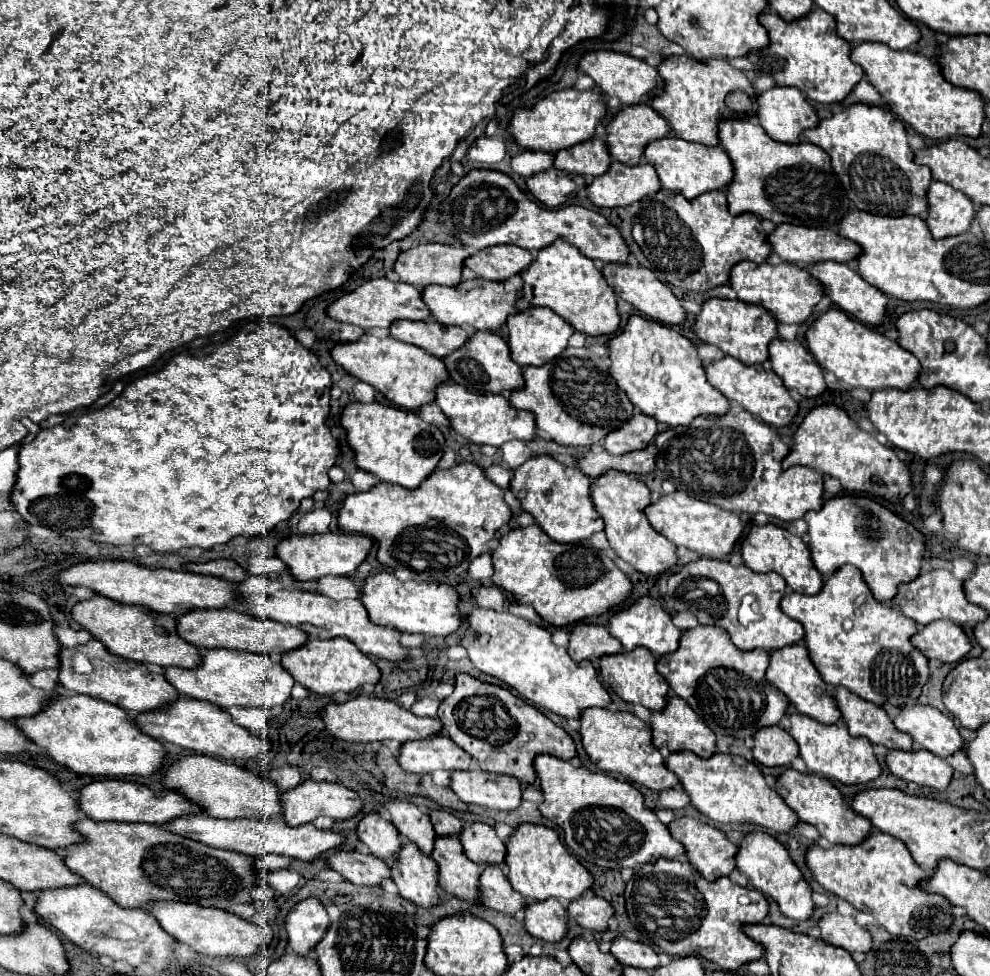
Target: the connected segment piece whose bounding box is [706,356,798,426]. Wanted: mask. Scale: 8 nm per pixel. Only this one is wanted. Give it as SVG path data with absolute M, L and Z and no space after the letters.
M724 356L722 360L712 362L706 366L708 382L720 390L728 400L736 400L744 410L762 418L770 426L786 426L798 412L798 404L790 398L788 390L784 388L782 380L772 370L764 370L764 366L744 366L736 358Z

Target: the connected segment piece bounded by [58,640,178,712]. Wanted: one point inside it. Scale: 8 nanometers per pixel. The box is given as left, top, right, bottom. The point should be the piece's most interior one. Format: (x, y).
(130, 685)

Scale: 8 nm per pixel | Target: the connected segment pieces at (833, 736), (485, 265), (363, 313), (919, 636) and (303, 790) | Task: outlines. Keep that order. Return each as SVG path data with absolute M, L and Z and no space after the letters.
M804 714L790 716L790 736L800 746L800 756L806 762L808 770L818 776L838 780L842 784L864 784L876 780L880 776L880 764L872 752L872 744L868 738L848 736L844 724L820 724Z
M492 246L466 258L464 266L472 268L484 280L502 282L514 274L520 274L530 262L532 254L528 250L516 246Z
M374 278L374 280L364 282L356 290L332 302L326 308L326 314L338 322L348 322L364 330L370 326L388 328L394 320L428 320L430 318L430 310L422 302L420 290L416 286L404 284L404 282L390 282L388 278Z
M936 620L922 630L918 630L910 638L912 646L918 648L928 660L940 660L940 662L960 662L972 648L968 636L964 630L948 620Z
M306 780L302 784L298 784L292 790L286 790L280 794L280 808L282 808L282 818L286 820L286 824L292 826L300 826L300 824L308 824L318 816L330 816L334 820L344 820L344 818L352 818L354 814L360 812L362 808L362 800L358 798L358 794L354 790L348 790L346 786L338 784L338 782L316 782L316 780Z

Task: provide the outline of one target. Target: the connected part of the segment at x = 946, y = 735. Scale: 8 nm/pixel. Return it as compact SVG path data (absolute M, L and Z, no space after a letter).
M914 704L902 706L900 712L902 714L894 718L894 726L900 732L910 734L916 748L926 748L932 754L944 758L964 748L964 740L960 738L952 718L940 710L924 704Z

